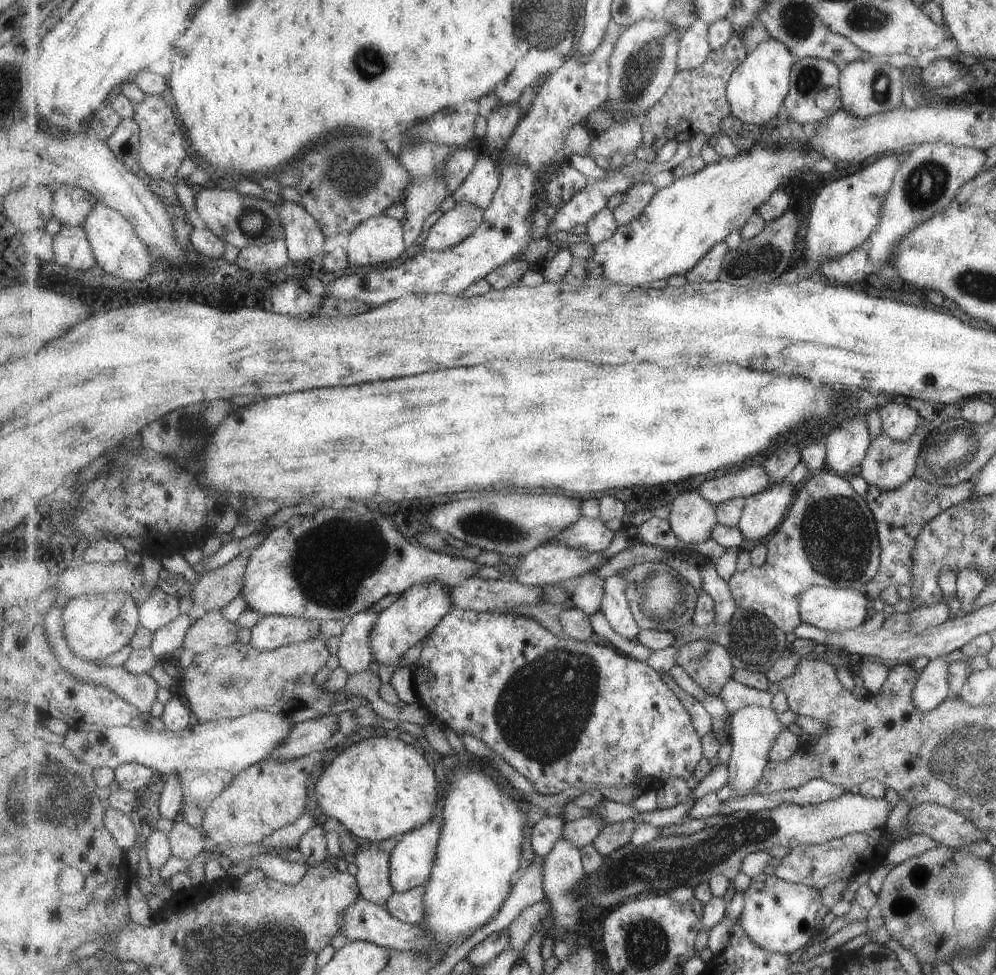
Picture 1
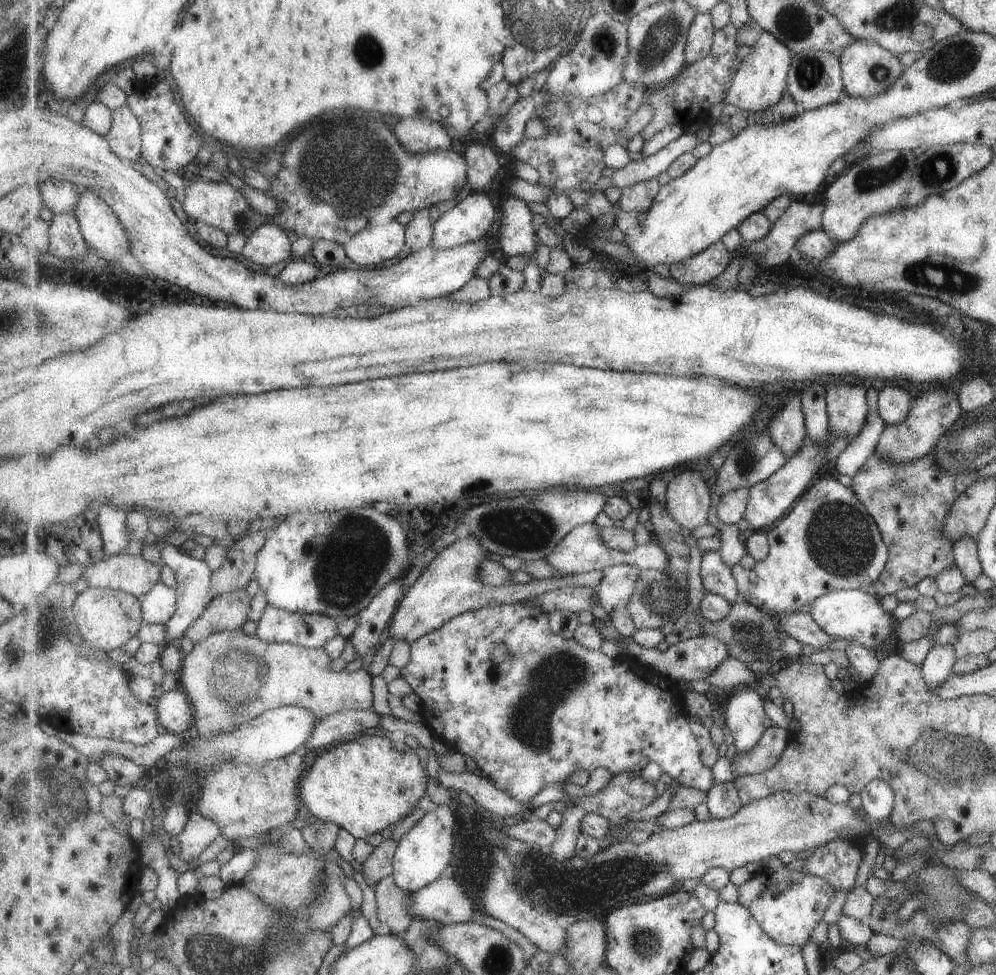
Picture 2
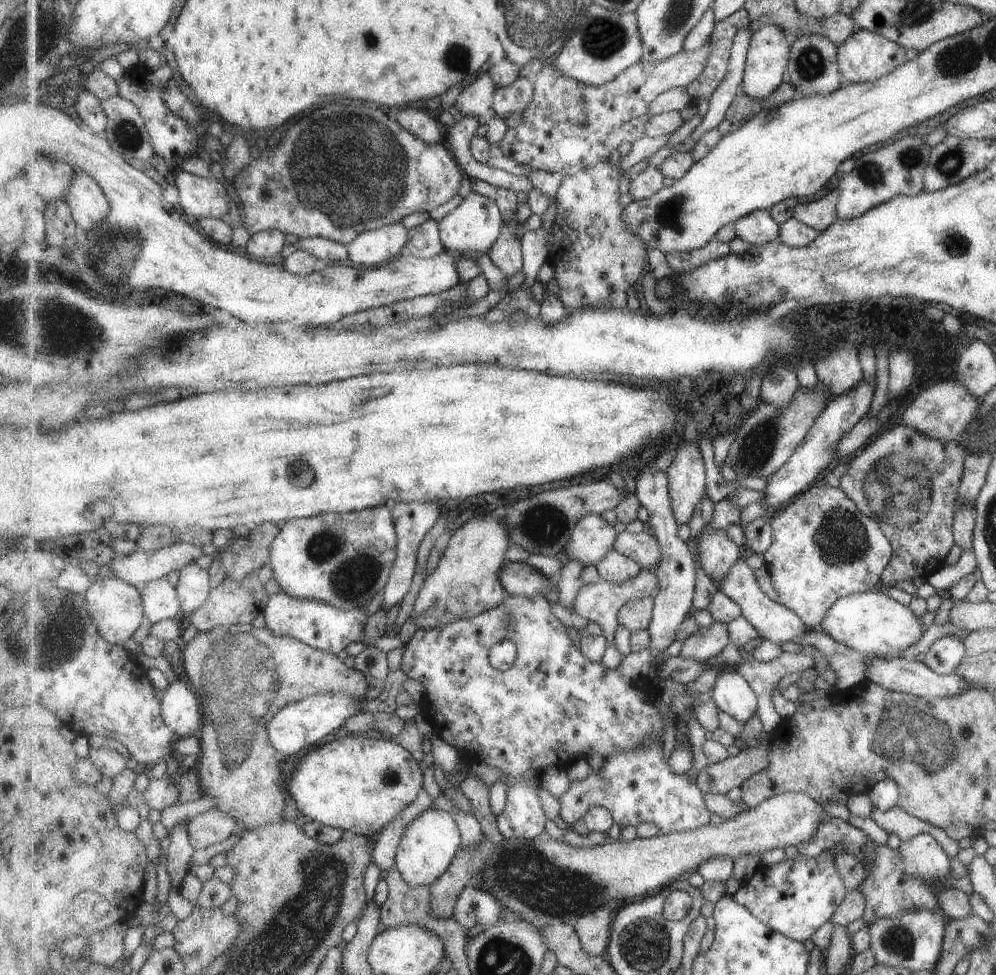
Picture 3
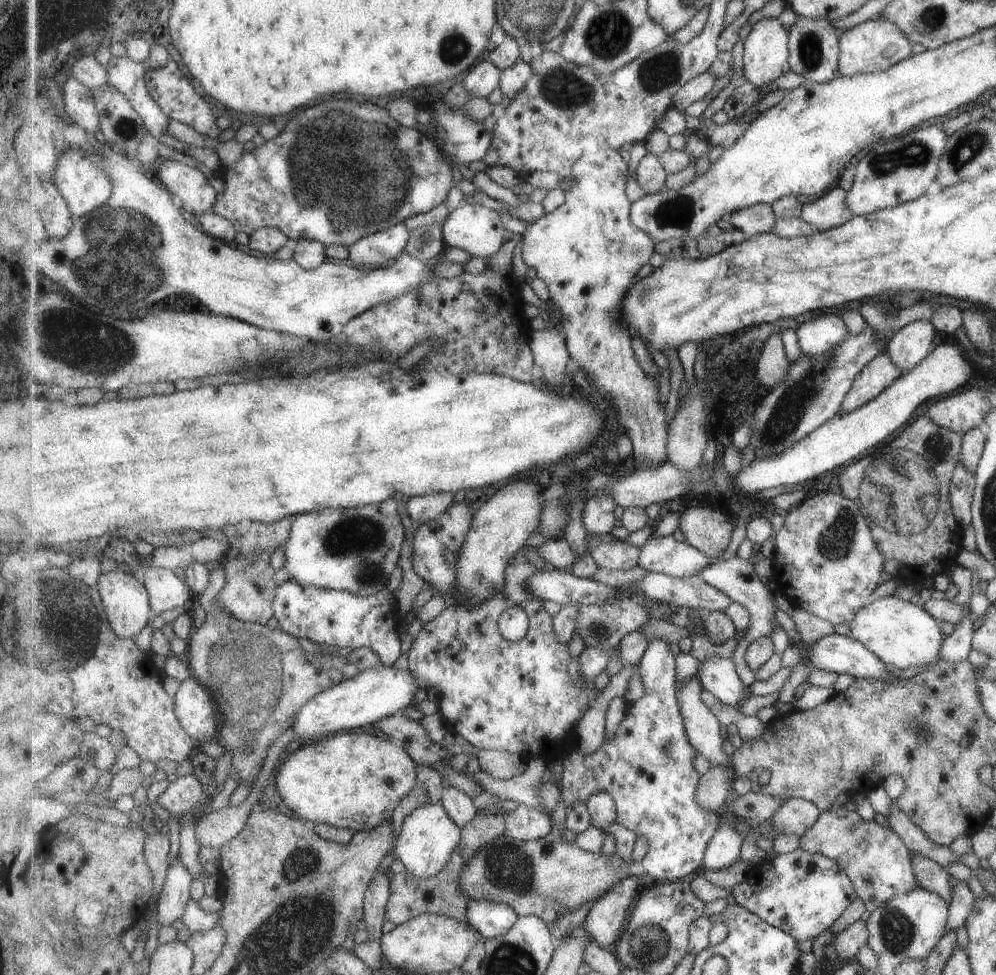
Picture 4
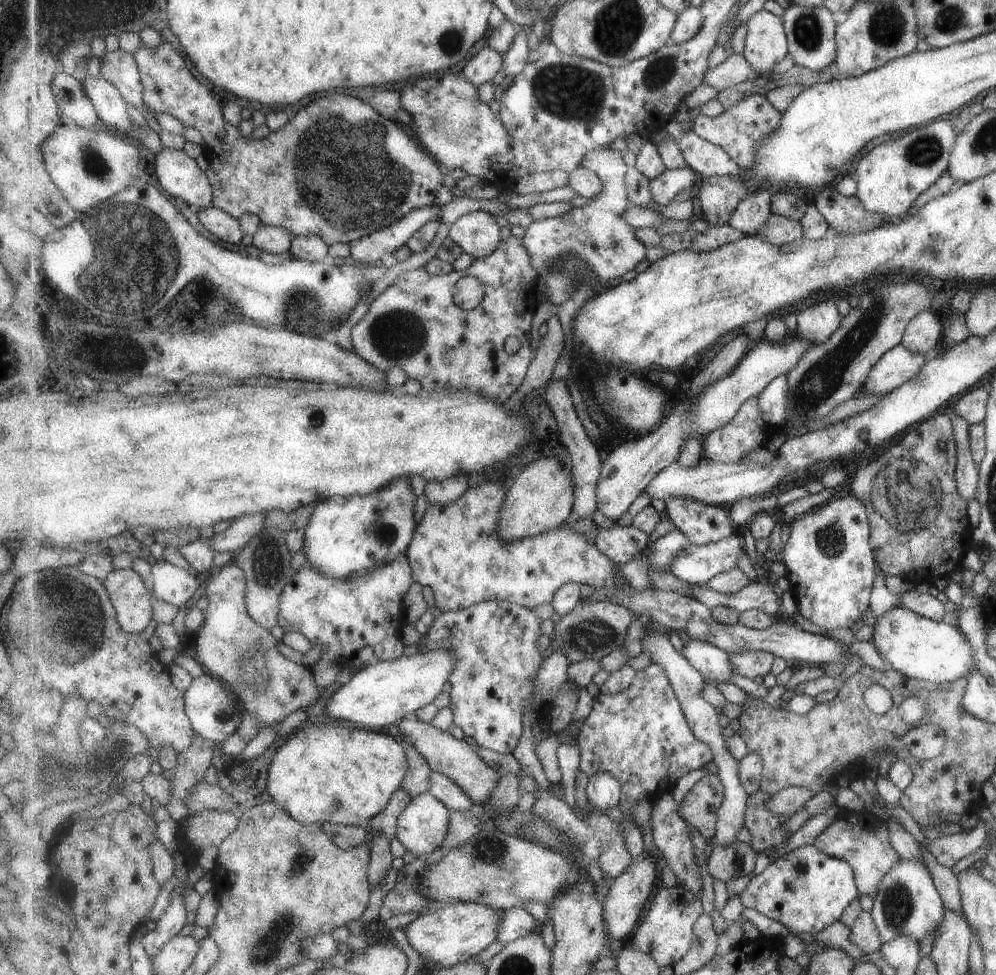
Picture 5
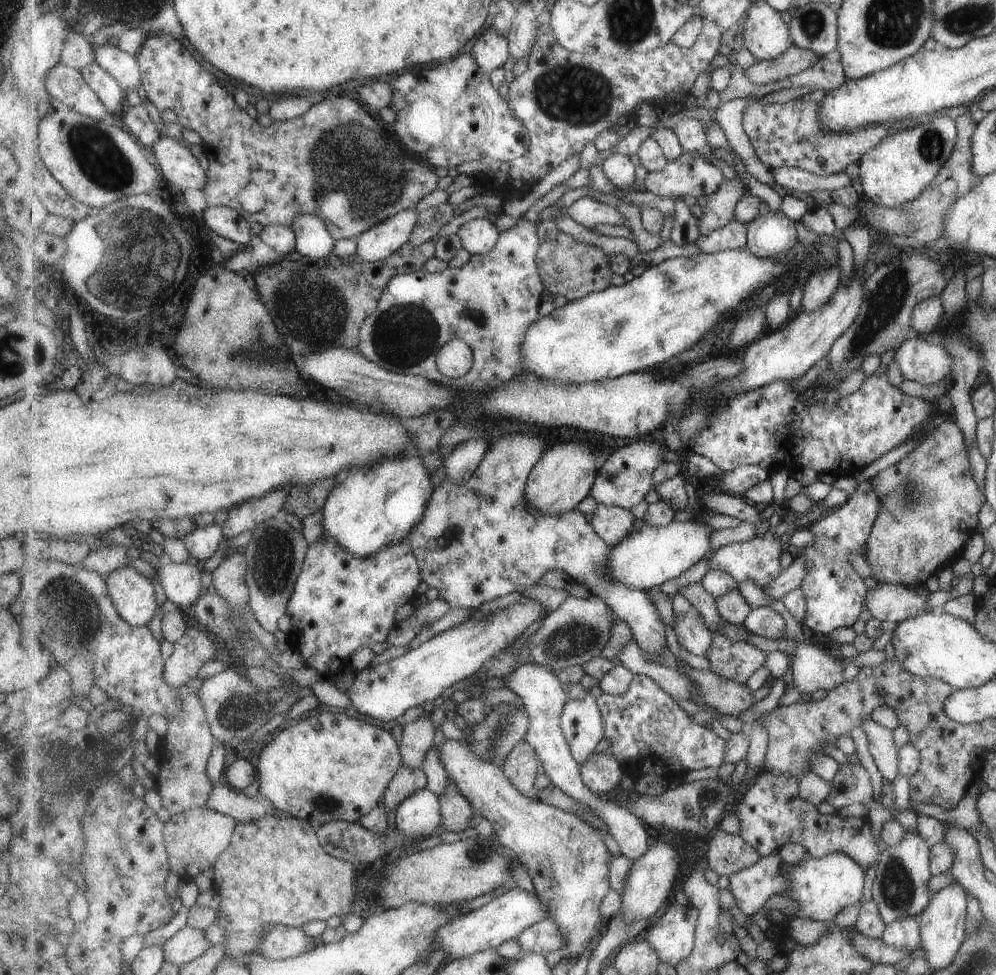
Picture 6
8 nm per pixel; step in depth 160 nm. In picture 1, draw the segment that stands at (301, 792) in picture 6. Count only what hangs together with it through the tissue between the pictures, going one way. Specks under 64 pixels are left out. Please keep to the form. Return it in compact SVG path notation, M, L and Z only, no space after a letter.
M387 734L363 739L344 749L323 768L313 790L317 804L327 817L338 819L356 837L376 844L429 822L439 799L438 786L435 770L429 766L423 753L399 736L391 738Z

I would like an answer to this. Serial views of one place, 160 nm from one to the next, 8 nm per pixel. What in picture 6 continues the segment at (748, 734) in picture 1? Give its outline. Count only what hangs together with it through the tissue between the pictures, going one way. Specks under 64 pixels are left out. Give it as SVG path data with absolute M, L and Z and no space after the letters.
M695 611L677 616L677 620L674 620L674 631L683 649L704 658L716 635L707 628L705 620Z

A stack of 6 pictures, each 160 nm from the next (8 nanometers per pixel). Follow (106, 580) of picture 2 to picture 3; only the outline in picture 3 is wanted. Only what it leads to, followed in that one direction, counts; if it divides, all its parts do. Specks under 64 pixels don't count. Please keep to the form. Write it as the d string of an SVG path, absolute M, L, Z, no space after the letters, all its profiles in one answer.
M174 542L155 551L136 550L128 555L114 556L109 562L112 574L137 587L146 585L155 579L165 577L173 570L194 563L203 556L203 548L191 542Z

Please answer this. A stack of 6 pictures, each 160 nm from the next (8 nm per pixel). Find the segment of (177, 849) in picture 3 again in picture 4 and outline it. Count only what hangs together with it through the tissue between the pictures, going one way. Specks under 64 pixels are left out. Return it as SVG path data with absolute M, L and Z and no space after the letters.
M179 856L179 859L169 866L164 887L157 901L156 915L159 925L171 926L175 924L175 920L180 920L185 916L187 904L192 900L193 882L191 872L187 870Z

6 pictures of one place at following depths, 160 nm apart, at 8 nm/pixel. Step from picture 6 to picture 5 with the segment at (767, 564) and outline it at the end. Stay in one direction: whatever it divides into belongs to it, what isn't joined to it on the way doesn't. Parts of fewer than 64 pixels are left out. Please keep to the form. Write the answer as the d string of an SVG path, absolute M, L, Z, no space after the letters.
M740 533L707 545L688 544L675 562L671 572L675 577L690 585L708 585L720 573L737 568L737 562L745 551Z

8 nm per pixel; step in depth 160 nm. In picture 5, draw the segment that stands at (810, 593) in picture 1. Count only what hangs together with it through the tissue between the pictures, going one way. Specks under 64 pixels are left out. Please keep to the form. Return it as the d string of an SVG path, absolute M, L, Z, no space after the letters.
M898 605L875 618L870 641L888 667L906 678L931 683L954 682L975 668L971 647L955 626L924 618Z

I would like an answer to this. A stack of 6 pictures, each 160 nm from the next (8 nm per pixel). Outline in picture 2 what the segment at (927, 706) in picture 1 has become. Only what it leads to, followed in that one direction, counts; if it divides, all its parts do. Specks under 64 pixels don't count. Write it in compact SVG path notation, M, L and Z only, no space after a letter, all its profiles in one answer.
M933 645L929 649L920 666L922 679L930 693L934 694L936 686L950 675L950 668L956 660L951 645Z

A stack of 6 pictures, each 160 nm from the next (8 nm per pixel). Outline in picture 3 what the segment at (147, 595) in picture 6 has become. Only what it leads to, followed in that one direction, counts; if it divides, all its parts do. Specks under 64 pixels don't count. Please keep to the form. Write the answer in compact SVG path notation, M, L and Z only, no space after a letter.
M113 574L109 577L96 577L87 591L87 602L90 602L91 614L100 635L111 644L122 645L127 642L139 630L143 616L146 616L141 589Z

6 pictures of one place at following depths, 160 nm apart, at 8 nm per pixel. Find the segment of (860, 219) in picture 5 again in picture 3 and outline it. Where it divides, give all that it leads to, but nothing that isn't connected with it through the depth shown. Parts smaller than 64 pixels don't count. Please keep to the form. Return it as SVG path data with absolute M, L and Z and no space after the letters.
M833 189L824 197L813 202L799 204L796 208L795 218L816 228L820 233L826 231L836 218L836 202L838 190Z

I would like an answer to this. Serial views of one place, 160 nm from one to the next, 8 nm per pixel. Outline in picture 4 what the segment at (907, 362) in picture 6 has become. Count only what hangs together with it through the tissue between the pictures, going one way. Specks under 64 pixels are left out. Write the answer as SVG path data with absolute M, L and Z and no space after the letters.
M884 350L880 351L874 358L871 358L870 362L867 362L866 366L863 366L858 377L854 379L854 383L850 387L850 390L847 390L846 397L843 398L841 408L839 408L838 413L834 416L853 412L853 410L857 410L859 406L866 405L867 402L878 397L878 395L882 393L884 389L887 389L887 386L890 386L894 381L896 381L900 375L901 370L891 362L890 356L887 355Z

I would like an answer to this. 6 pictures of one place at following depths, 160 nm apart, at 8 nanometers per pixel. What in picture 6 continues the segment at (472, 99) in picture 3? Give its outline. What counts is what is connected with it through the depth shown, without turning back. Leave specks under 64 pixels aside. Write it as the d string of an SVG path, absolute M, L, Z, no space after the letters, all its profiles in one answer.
M492 26L475 43L473 50L475 62L485 74L491 74L501 68L509 58L509 39L501 36Z

